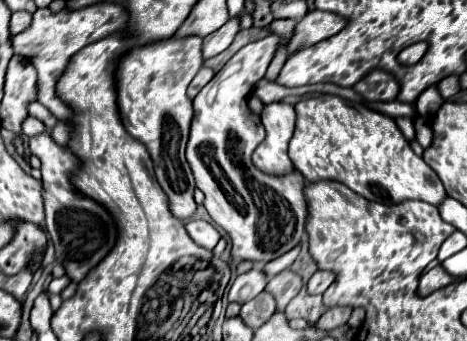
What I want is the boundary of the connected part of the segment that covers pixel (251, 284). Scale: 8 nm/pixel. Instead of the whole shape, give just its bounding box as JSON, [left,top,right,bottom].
[229,265,269,305]

